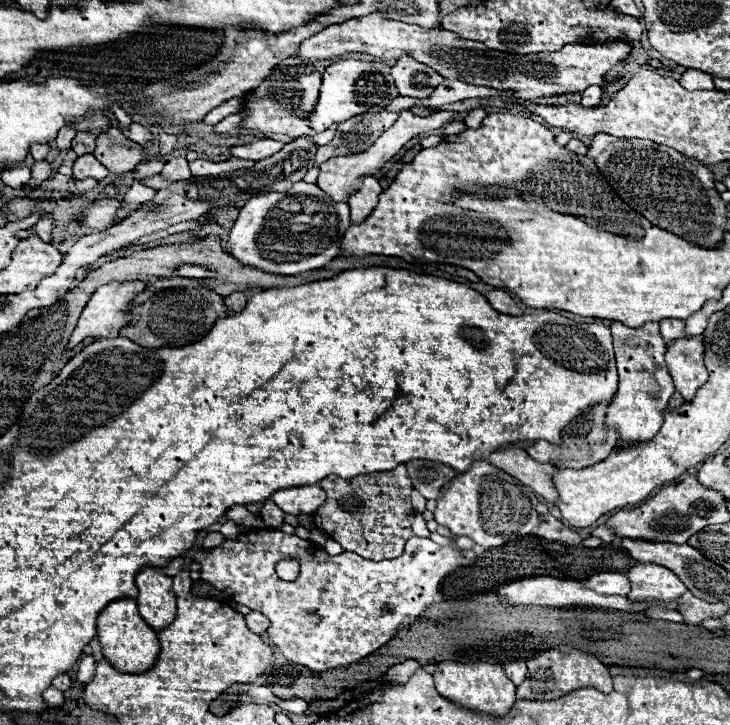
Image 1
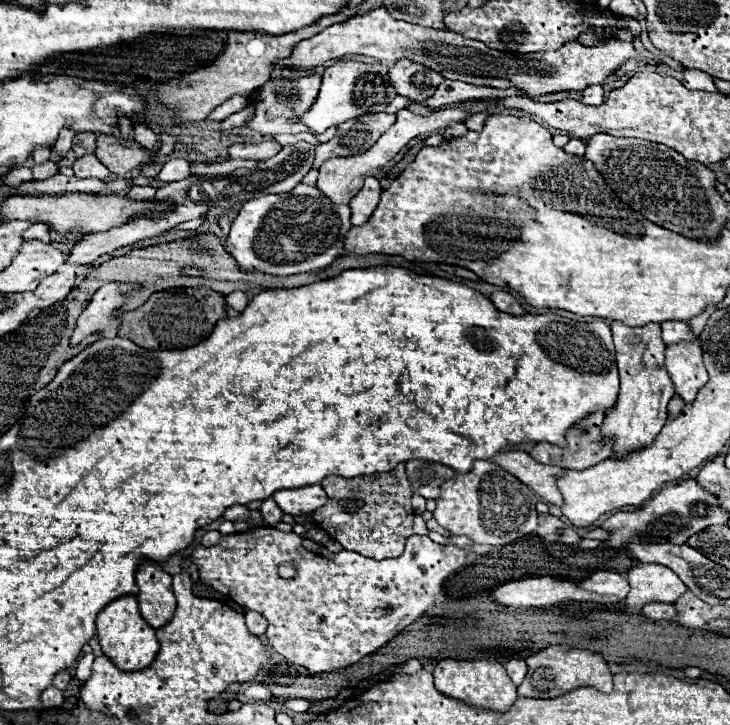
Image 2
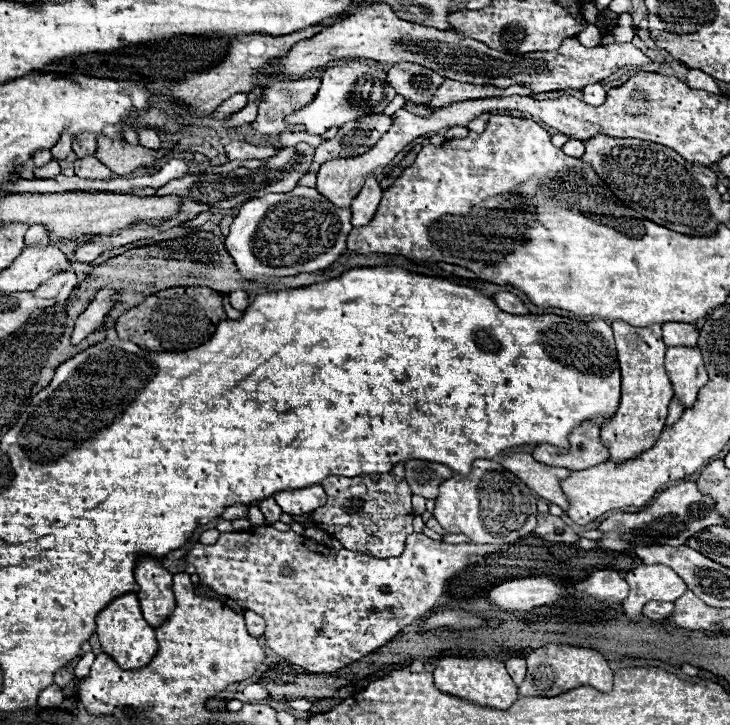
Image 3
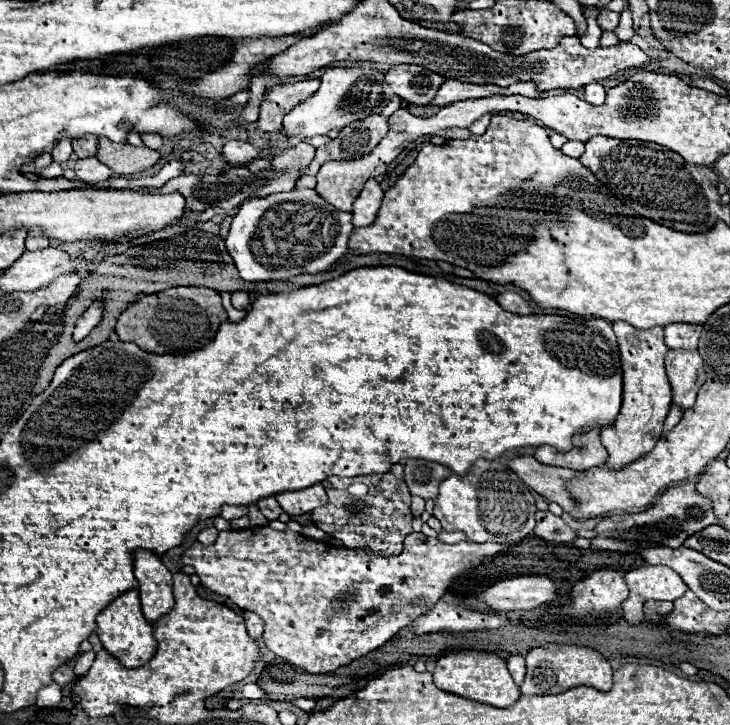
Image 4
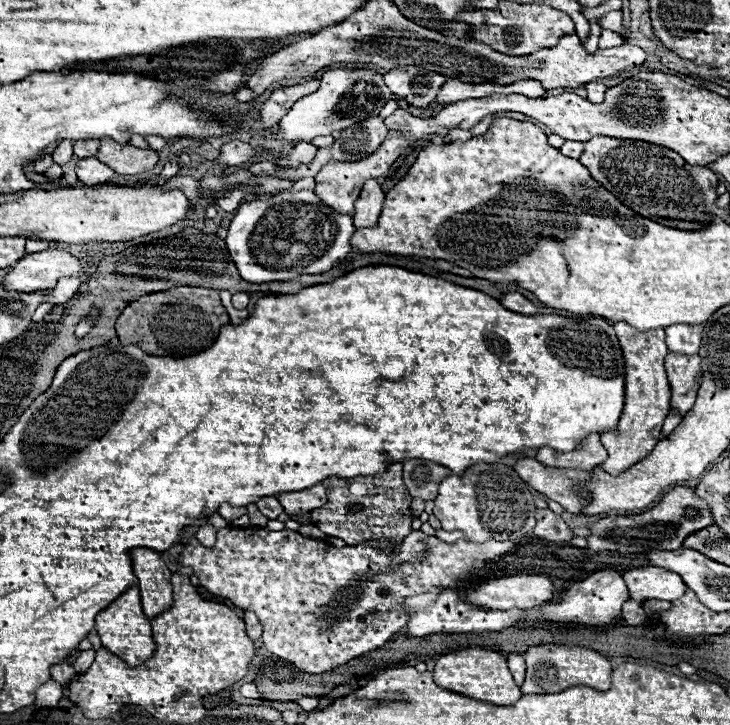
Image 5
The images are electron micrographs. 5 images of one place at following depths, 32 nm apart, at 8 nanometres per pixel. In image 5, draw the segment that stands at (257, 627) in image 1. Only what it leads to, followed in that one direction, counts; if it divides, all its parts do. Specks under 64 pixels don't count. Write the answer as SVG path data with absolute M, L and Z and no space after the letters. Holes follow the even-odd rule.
M246 612L244 614L244 622L246 622L246 634L252 640L258 640L262 636L262 622L258 620L258 616L252 614L252 612Z

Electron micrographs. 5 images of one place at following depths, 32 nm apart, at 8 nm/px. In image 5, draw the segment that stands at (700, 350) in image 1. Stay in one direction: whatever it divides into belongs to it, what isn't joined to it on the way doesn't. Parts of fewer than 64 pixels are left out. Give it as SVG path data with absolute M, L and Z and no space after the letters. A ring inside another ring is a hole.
M668 352L666 356L666 372L672 388L672 408L676 408L682 416L694 406L696 392L702 384L702 368L700 368L700 356L692 354L676 354Z

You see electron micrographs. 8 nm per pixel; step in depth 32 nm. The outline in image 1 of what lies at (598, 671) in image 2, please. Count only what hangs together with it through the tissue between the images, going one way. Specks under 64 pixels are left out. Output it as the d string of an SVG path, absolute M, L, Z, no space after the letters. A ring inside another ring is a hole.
M552 648L542 652L540 656L528 660L528 674L526 680L518 686L516 696L518 700L558 700L578 688L596 688L600 692L612 692L612 676L608 674L608 668L594 658L592 654L584 654L574 648Z

